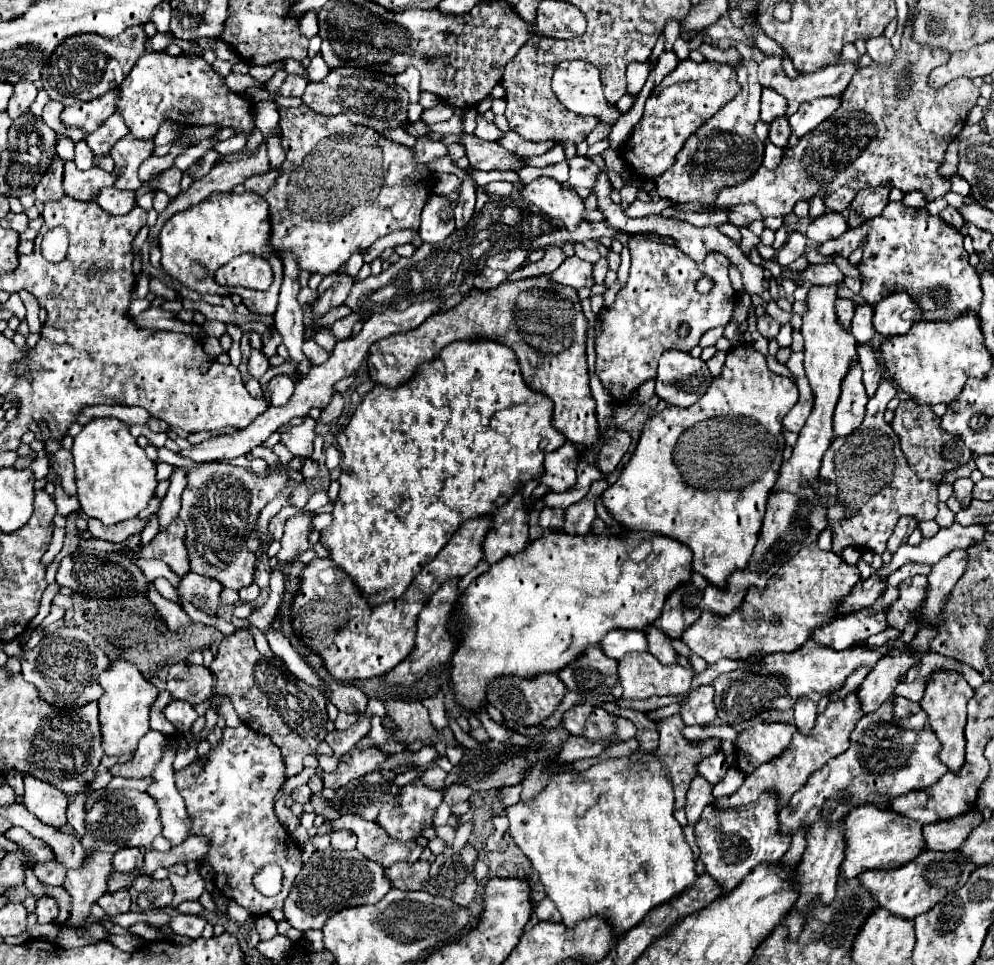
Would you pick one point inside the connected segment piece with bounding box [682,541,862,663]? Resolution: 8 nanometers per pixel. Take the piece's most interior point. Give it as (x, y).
(804, 595)

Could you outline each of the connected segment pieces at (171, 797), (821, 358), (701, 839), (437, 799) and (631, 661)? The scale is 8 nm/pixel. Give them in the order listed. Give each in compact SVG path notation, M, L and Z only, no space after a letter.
M166 751L162 761L158 763L158 767L152 773L154 783L148 787L148 795L154 797L154 801L160 809L160 819L164 825L162 835L172 845L180 845L184 839L190 837L190 817L186 813L182 795L178 793L176 783L174 783L172 761L174 761L174 753Z
M810 287L810 291L808 291L808 311L802 317L802 321L804 321L802 335L806 341L804 369L806 369L810 387L814 391L814 409L798 435L792 457L782 463L778 481L776 481L776 487L772 489L772 493L778 493L782 489L788 489L790 493L798 493L806 485L814 487L818 483L818 469L822 467L822 457L834 441L832 417L834 417L834 407L840 397L840 383L842 383L850 363L854 359L858 359L856 357L856 339L838 325L838 317L834 311L834 301L838 299L836 289L838 287Z
M762 793L756 803L726 809L726 811L716 811L714 805L708 805L702 811L700 821L696 823L694 829L696 829L696 843L700 847L700 861L706 865L708 875L716 881L722 895L728 895L732 889L736 889L740 881L756 865L776 865L782 859L782 855L788 851L788 845L790 845L788 835L778 835L778 807L776 807L776 797L772 793Z
M418 779L404 785L402 787L402 793L392 801L392 803L386 803L382 809L380 809L380 815L378 815L378 823L380 827L394 839L398 841L412 841L412 839L418 839L422 835L424 829L432 827L432 815L436 813L438 805L442 803L444 799L444 793L442 791L436 791L436 789L428 789L424 787Z
M628 653L618 667L620 675L620 685L624 689L622 699L652 699L652 697L664 697L664 695L684 695L690 691L692 683L692 673L684 669L682 665L672 665L666 667L656 661L654 655L650 653Z

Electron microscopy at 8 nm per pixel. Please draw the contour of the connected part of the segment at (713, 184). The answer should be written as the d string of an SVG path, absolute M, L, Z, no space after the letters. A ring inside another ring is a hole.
M740 61L736 67L738 83L742 87L742 95L734 97L732 103L726 103L698 133L694 133L682 151L676 157L676 163L656 179L656 189L660 197L668 197L674 203L692 203L700 201L712 205L714 197L722 187L738 185L758 171L762 165L764 143L760 143L754 135L754 125L760 113L760 93L762 85L756 79L758 63ZM718 137L730 137L732 141L718 141Z

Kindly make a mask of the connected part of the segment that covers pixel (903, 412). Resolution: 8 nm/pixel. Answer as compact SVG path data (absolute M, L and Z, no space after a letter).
M906 399L898 405L894 419L892 419L892 429L900 437L902 451L910 463L910 467L916 471L918 477L930 479L930 481L940 481L942 473L958 469L960 465L966 465L968 461L974 459L974 453L964 445L964 441L958 435L946 433L938 417L930 411L930 405L918 405L914 399Z

